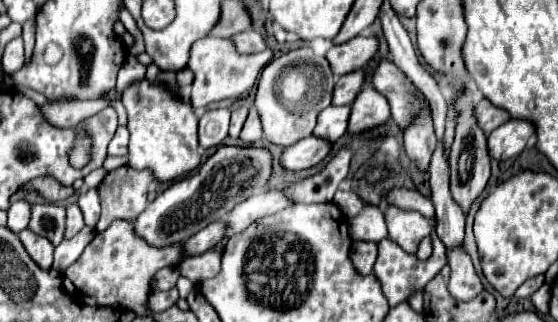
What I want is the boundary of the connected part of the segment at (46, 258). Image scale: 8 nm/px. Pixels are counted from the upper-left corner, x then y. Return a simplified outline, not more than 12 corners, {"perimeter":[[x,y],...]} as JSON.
{"perimeter":[[27,228],[19,240],[45,270],[53,264],[53,244]]}

